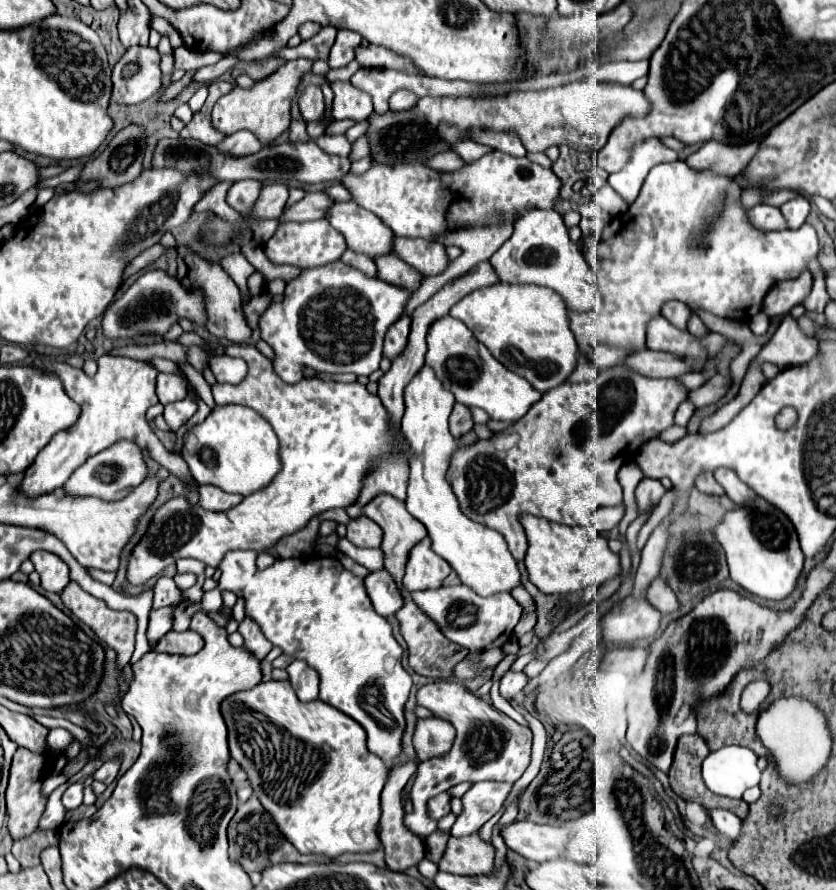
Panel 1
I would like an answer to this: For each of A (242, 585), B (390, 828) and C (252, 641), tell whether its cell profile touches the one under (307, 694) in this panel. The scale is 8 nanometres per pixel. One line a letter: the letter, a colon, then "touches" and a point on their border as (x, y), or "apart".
A: touches (316, 673)
B: apart
C: apart

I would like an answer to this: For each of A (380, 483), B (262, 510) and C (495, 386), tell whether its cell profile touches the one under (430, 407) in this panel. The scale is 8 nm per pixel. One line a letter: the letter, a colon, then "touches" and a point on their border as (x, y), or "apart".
A: touches (407, 484)
B: touches (408, 445)
C: touches (441, 382)

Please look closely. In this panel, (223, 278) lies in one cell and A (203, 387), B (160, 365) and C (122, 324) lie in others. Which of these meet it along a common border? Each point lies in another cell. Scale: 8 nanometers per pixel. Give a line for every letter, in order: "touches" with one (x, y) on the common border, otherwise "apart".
A: apart
B: apart
C: touches (201, 294)

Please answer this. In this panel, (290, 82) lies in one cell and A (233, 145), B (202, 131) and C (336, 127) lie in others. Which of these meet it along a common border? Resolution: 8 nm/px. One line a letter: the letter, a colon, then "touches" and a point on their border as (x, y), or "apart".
A: touches (251, 134)
B: touches (211, 120)
C: apart

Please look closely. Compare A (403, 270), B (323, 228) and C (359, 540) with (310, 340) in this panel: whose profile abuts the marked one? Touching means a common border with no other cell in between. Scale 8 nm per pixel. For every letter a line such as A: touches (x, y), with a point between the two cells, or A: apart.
A: touches (394, 284)
B: touches (320, 265)
C: apart

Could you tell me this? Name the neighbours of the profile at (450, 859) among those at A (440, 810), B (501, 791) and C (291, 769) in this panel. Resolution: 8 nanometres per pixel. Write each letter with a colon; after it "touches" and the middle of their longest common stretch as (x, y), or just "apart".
A: apart
B: touches (465, 835)
C: apart

